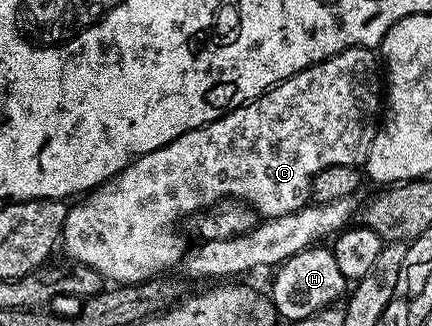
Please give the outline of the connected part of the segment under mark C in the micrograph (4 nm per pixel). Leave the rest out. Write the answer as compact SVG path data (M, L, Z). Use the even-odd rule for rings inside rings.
M349 47L346 51L341 51L337 55L323 60L321 63L316 63L299 73L295 73L289 79L278 83L277 86L270 87L258 99L252 99L251 102L243 104L242 107L237 107L234 111L229 111L221 119L216 119L214 123L209 123L205 127L183 133L175 141L171 141L151 153L140 155L138 159L134 159L120 173L114 175L109 182L102 183L100 187L94 187L84 198L77 201L82 201L82 203L72 204L69 207L65 228L61 230L60 246L62 248L65 246L65 251L70 255L70 260L73 263L82 263L91 269L95 269L106 280L113 279L109 281L112 281L114 284L128 285L131 283L144 283L148 279L168 272L165 271L168 267L176 268L180 264L183 256L186 254L187 246L185 247L180 233L177 232L177 222L180 219L187 218L188 215L190 217L196 216L198 213L204 212L206 209L214 207L216 203L226 199L241 200L242 203L246 203L249 208L252 208L261 219L283 217L289 213L295 213L301 207L306 206L310 202L309 190L311 189L311 181L323 169L327 169L331 165L351 165L352 167L357 167L364 164L367 153L371 149L371 141L377 135L379 116L382 114L382 111L383 71L379 66L378 56L367 47Z

